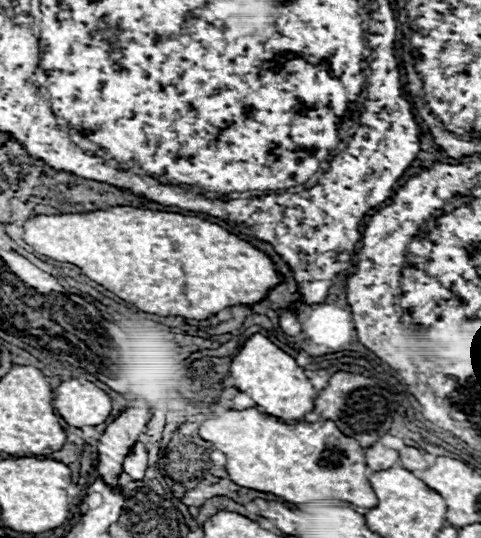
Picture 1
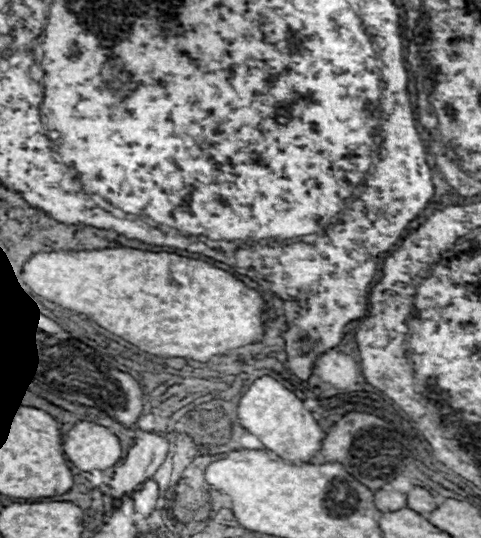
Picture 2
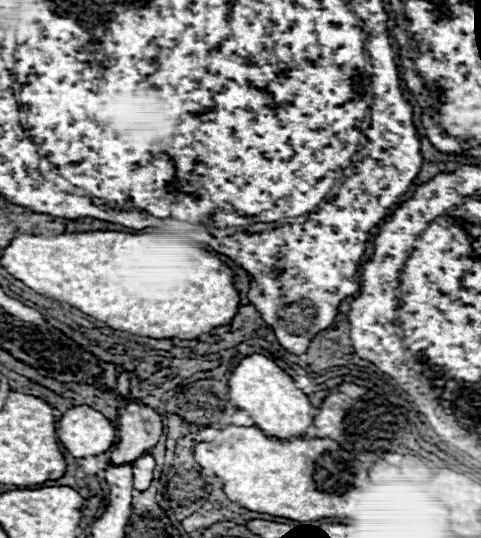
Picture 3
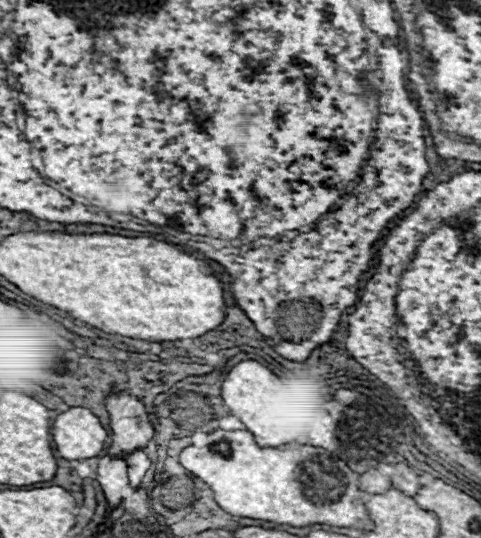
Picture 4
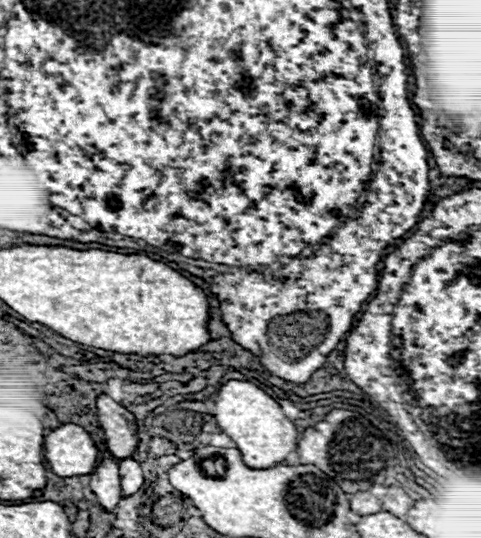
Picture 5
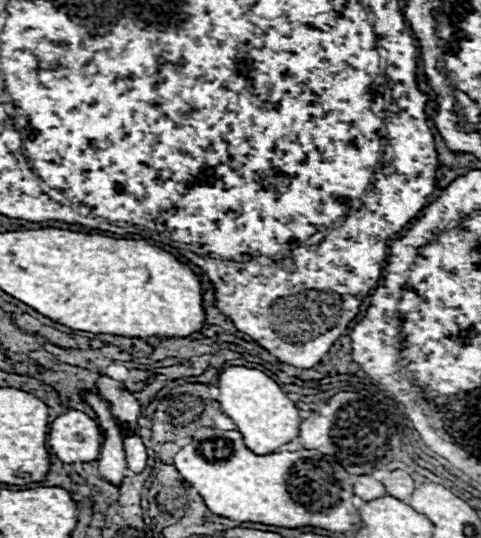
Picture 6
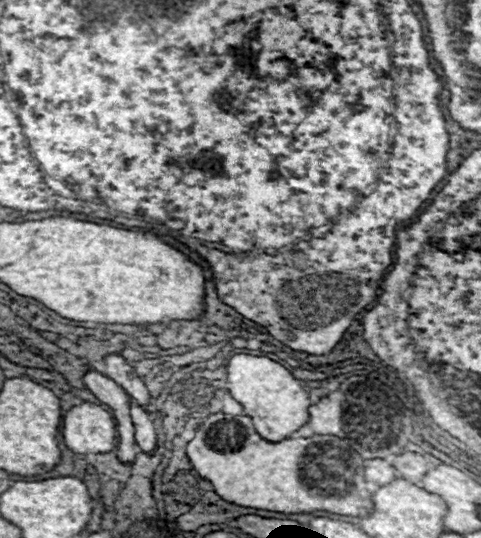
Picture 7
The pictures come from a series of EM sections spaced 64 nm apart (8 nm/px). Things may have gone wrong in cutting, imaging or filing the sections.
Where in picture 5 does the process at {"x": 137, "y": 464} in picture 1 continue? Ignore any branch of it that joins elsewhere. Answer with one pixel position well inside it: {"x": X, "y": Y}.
{"x": 132, "y": 477}

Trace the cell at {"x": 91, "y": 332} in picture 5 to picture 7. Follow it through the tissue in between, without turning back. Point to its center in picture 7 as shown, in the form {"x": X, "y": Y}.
{"x": 90, "y": 273}

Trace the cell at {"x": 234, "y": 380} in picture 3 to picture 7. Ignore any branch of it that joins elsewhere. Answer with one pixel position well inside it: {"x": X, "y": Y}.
{"x": 277, "y": 401}

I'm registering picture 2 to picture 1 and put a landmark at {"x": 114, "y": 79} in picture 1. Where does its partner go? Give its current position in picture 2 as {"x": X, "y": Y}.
{"x": 123, "y": 122}

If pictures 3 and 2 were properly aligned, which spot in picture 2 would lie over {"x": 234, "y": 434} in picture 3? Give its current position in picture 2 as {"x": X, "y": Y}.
{"x": 239, "y": 454}

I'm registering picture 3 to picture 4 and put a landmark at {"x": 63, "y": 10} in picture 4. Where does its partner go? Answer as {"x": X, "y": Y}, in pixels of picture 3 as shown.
{"x": 59, "y": 8}

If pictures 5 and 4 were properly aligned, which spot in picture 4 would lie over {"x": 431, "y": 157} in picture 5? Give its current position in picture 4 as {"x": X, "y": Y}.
{"x": 433, "y": 135}

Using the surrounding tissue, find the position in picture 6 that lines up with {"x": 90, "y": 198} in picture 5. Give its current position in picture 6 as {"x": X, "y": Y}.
{"x": 95, "y": 184}

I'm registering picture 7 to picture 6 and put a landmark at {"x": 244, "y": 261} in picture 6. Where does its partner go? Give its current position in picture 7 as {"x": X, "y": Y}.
{"x": 253, "y": 249}

